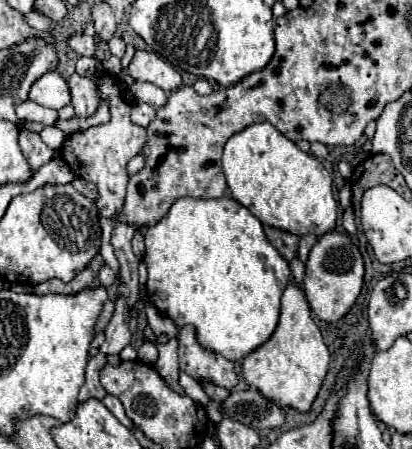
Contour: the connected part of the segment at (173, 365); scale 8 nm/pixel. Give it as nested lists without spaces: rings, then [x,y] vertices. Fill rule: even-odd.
[[[171,338],[167,344],[159,344],[151,342],[156,345],[159,350],[159,360],[155,362],[155,370],[157,374],[167,382],[167,386],[171,390],[175,390],[177,394],[185,394],[183,386],[179,384],[179,378],[177,378],[177,372],[179,372],[179,360],[177,360],[177,338]]]

